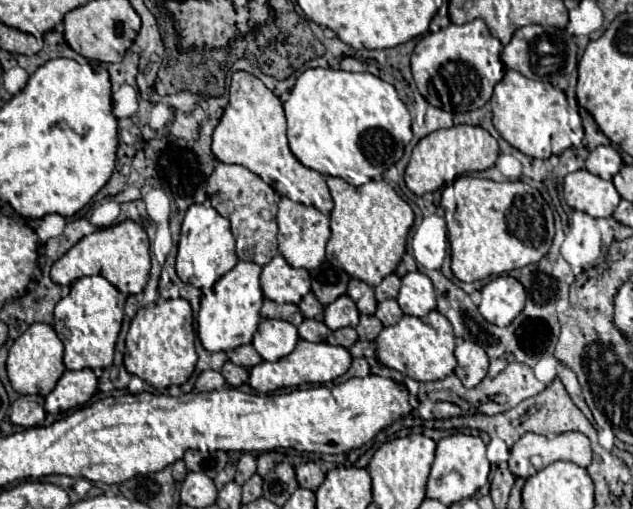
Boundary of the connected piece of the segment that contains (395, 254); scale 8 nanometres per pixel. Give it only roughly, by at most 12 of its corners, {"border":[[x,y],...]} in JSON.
{"border":[[384,179],[326,183],[326,259],[376,287],[406,251],[414,211]]}

